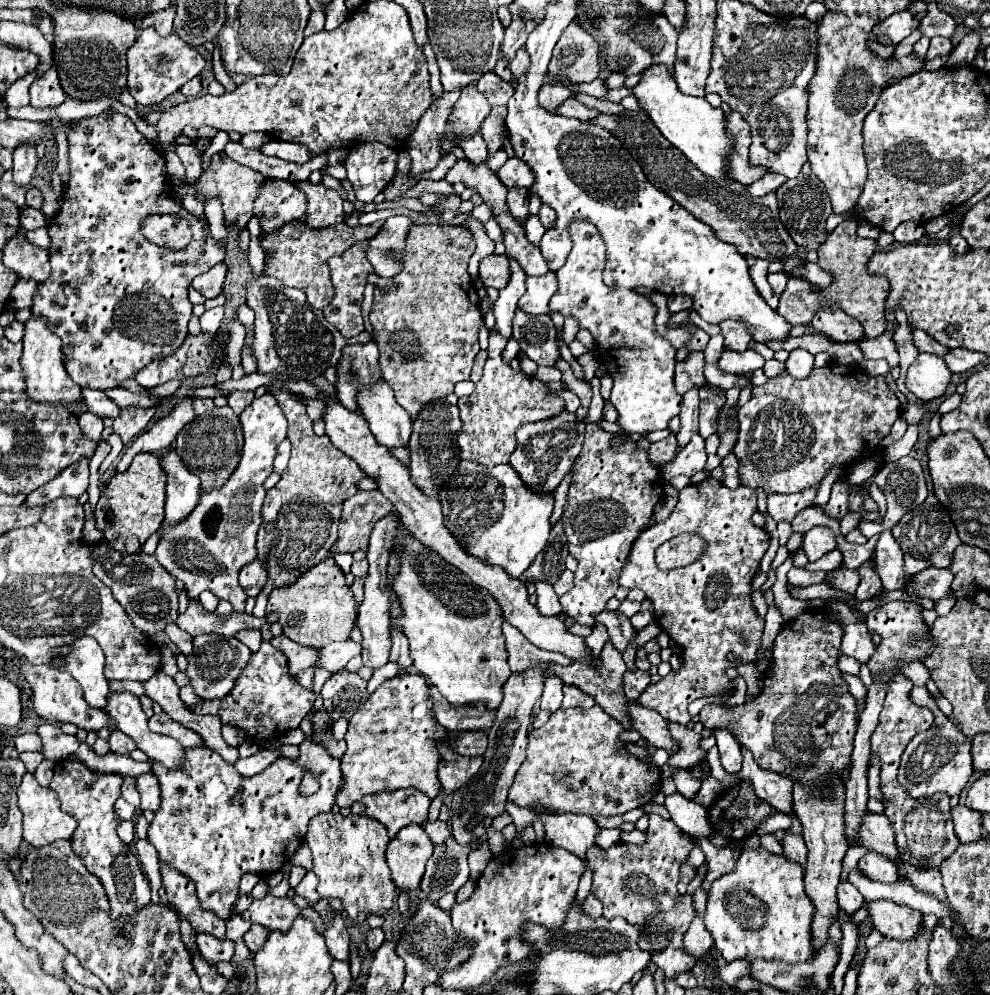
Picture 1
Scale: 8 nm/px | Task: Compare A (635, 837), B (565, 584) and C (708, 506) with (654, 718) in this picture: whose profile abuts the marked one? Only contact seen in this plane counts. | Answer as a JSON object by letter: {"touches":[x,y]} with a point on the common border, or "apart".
{"A":"apart","B":"apart","C":{"touches":[653,710]}}

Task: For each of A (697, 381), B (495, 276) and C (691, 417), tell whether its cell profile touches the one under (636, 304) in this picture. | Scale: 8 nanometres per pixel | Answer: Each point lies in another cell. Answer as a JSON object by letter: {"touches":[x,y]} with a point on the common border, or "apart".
{"A":{"touches":[673,382]},"B":"apart","C":{"touches":[680,406]}}

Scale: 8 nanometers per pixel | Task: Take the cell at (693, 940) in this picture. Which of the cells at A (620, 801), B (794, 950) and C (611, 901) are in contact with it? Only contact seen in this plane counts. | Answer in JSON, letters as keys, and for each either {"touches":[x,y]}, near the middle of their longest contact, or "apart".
{"A":"apart","B":{"touches":[709,932]},"C":"apart"}

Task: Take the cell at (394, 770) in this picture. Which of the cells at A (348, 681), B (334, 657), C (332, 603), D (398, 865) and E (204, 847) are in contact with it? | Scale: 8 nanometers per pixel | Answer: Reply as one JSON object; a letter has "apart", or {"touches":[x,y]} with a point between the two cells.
{"A":{"touches":[358,708]},"B":"apart","C":"apart","D":"apart","E":{"touches":[341,778]}}

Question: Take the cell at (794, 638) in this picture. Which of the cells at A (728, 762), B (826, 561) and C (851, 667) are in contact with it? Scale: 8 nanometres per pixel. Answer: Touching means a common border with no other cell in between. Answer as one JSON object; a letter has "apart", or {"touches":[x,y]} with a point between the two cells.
{"A":{"touches":[731,732]},"B":"apart","C":{"touches":[837,664]}}

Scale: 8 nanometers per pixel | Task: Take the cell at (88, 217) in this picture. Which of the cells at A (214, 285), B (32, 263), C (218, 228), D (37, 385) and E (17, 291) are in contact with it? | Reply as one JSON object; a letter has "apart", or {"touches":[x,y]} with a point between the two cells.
{"A":{"touches":[205,271]},"B":{"touches":[49,266]},"C":{"touches":[210,233]},"D":{"touches":[60,348]},"E":{"touches":[33,295]}}

